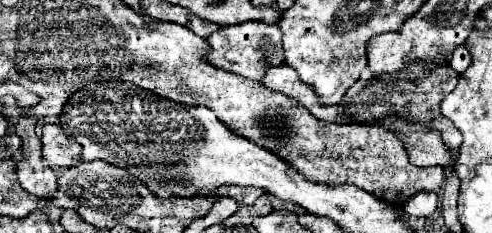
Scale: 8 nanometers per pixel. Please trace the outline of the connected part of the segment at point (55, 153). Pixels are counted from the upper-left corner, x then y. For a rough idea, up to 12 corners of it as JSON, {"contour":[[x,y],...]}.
{"contour":[[61,125],[43,129],[43,159],[51,167],[73,167],[81,145]]}

